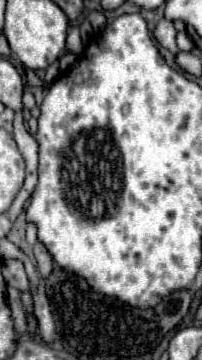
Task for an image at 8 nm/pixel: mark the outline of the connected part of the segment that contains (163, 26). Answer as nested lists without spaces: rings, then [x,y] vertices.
[[[166,18],[158,20],[158,24],[156,24],[156,28],[154,28],[154,38],[158,40],[158,44],[160,44],[162,48],[170,50],[172,54],[178,52],[178,46],[176,46],[176,28],[172,26],[170,20],[166,20]]]

